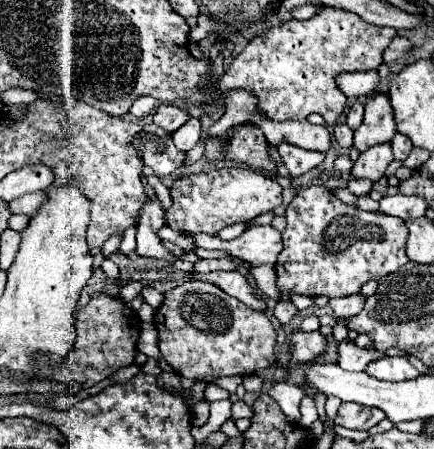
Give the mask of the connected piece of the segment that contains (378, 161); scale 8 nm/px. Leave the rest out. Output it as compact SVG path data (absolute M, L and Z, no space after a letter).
M389 144L373 146L365 150L365 154L361 154L359 160L353 164L351 178L357 178L357 180L367 178L371 182L379 182L385 176L385 170L391 162L393 162L393 154Z

